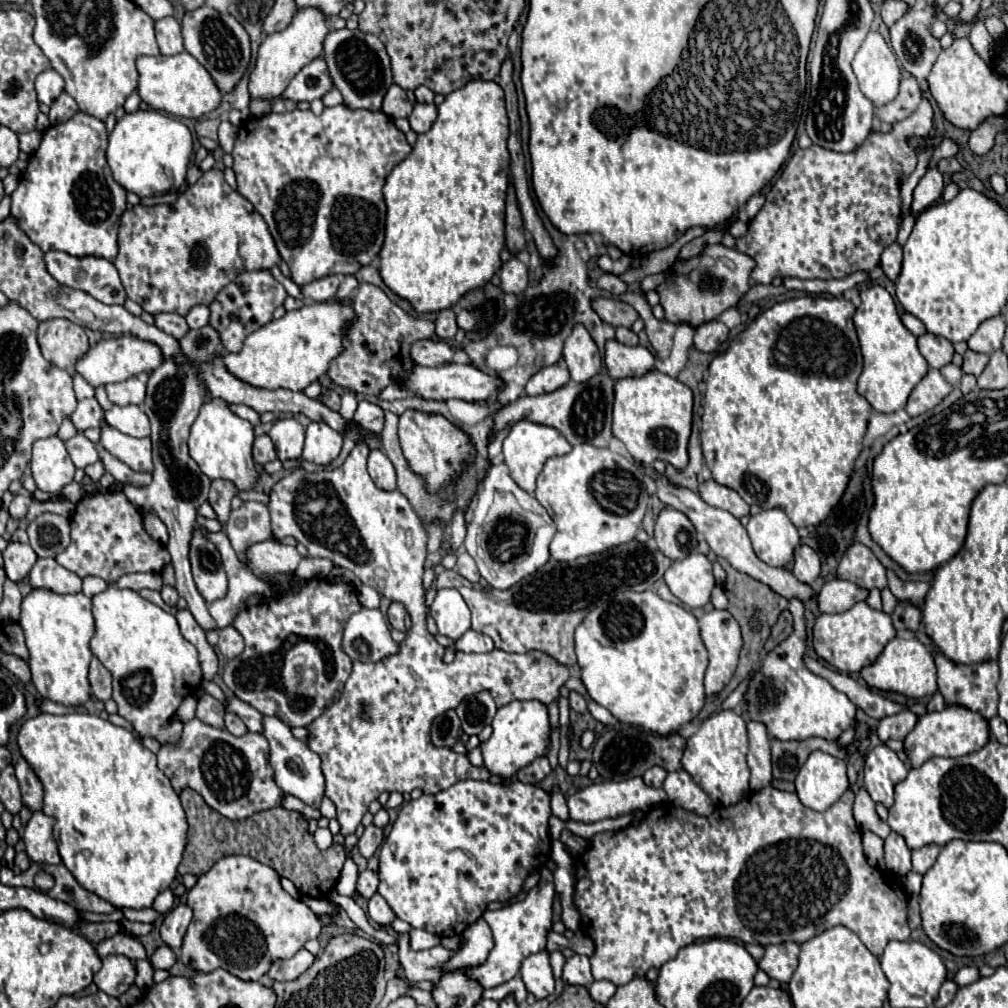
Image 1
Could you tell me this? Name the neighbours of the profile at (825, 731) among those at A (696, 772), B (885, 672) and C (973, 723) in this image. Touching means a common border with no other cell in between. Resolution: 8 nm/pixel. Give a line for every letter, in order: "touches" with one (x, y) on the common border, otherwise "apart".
A: touches (742, 715)
B: apart
C: apart

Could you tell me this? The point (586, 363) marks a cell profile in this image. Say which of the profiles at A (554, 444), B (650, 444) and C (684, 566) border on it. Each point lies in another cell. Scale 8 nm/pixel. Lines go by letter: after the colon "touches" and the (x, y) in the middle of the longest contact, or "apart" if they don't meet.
A: apart
B: apart
C: apart

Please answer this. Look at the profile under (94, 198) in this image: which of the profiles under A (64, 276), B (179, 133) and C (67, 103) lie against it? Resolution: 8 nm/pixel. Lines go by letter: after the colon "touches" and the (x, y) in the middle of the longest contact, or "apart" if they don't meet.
A: touches (78, 256)
B: touches (110, 168)
C: touches (64, 120)

